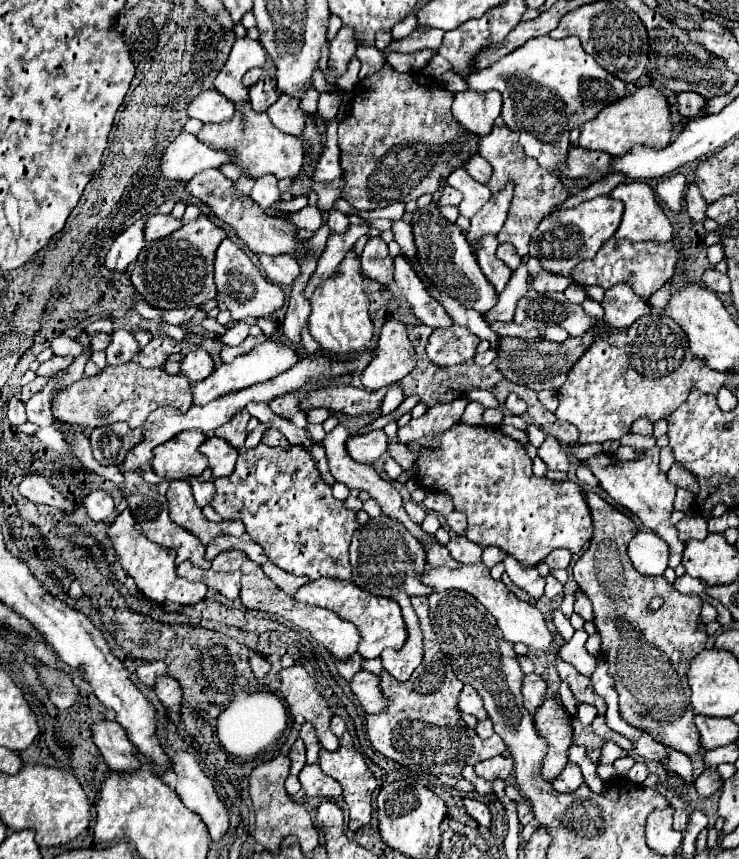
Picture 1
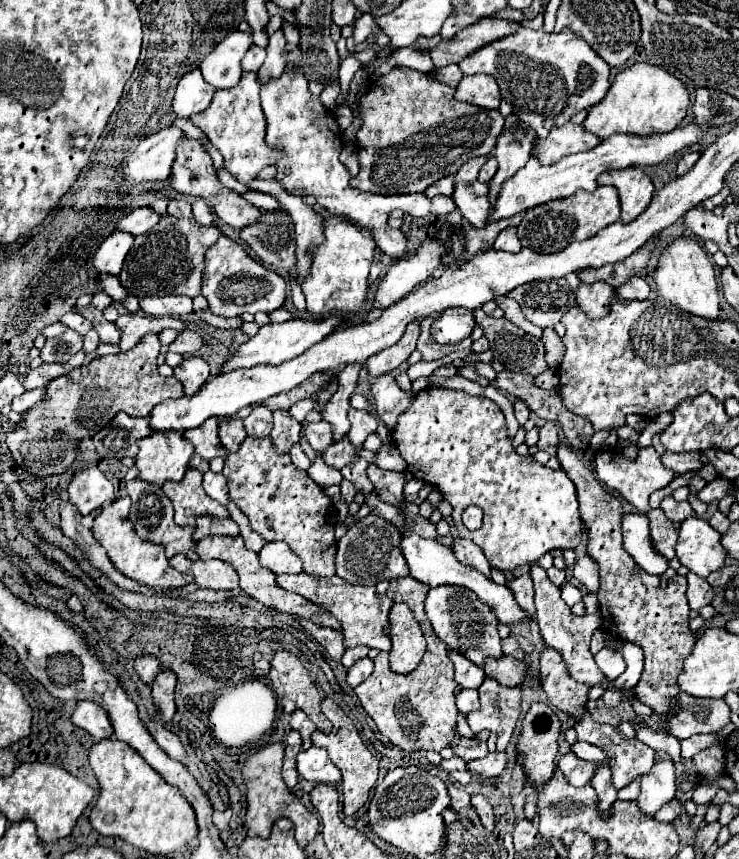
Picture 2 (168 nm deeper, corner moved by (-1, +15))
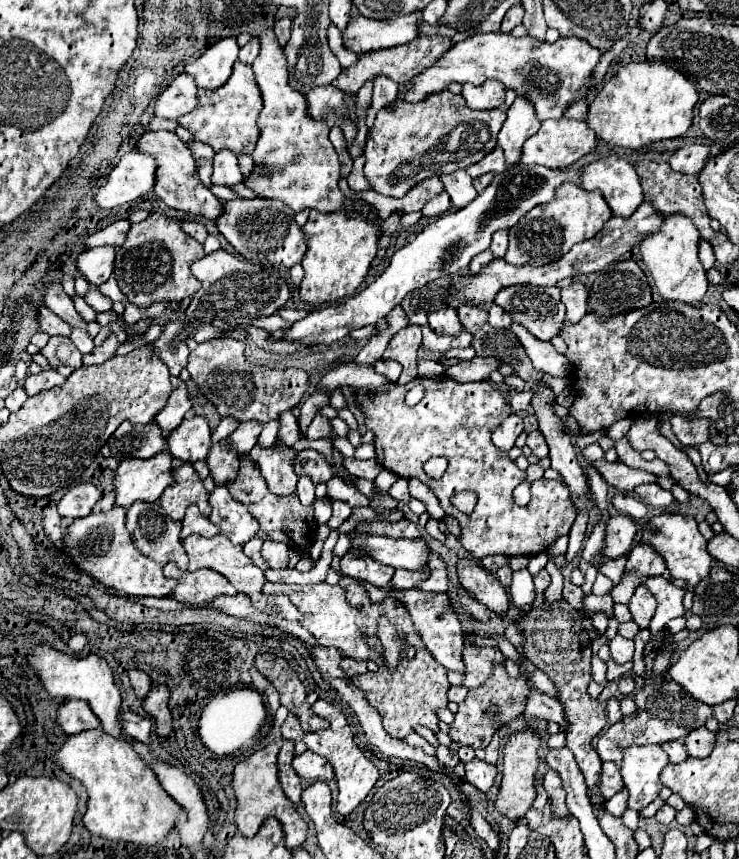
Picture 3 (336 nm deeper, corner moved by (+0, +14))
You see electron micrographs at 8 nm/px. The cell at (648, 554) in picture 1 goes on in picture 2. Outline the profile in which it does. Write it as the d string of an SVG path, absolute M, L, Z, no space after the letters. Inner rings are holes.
M624 513L622 517L622 545L626 553L650 575L664 575L668 561L652 549L648 533L648 517L644 513Z

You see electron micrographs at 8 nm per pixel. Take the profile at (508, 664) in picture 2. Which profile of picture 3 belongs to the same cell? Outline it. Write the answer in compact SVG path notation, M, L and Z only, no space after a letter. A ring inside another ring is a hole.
M465 646L463 650L465 660L465 682L463 686L475 688L481 686L493 670L493 664L505 664L503 654L497 648L485 648L485 646Z

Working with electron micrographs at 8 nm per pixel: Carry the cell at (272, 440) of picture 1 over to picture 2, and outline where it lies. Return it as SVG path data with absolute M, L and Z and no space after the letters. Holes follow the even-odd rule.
M294 445L294 447L292 447L290 459L292 459L292 463L294 463L294 467L296 467L298 471L308 471L308 467L310 467L310 461L308 461L308 457L302 453L300 445Z

